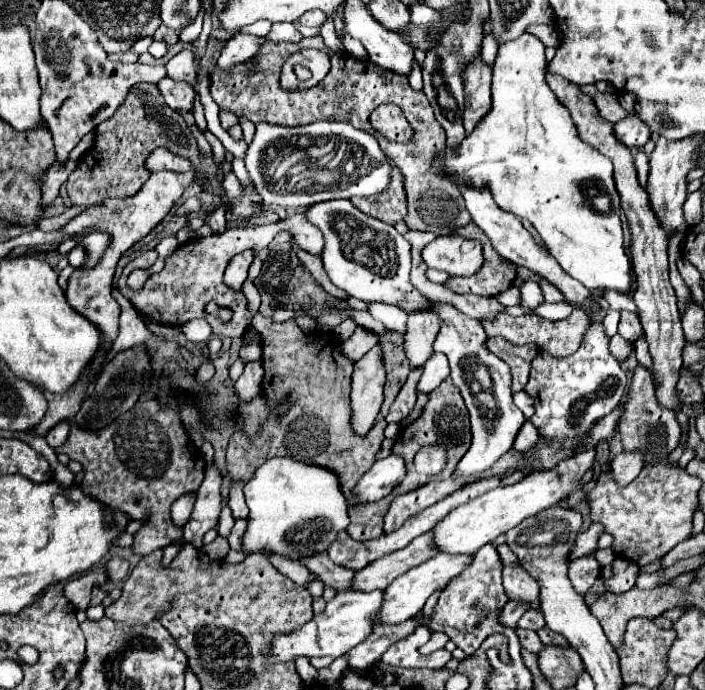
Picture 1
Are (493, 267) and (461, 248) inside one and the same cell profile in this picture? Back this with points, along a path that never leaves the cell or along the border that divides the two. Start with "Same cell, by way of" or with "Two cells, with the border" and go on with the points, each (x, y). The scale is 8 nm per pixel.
Two cells, with the border (450, 276), (468, 277), (474, 275), (481, 269), (484, 263), (482, 245), (479, 240), (470, 240), (454, 234)

